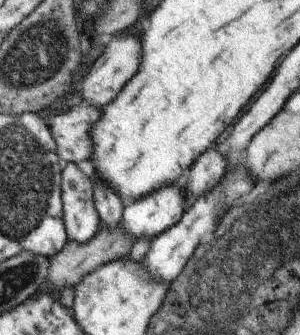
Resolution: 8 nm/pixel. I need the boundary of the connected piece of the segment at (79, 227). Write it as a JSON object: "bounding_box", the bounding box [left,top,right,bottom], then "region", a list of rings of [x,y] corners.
{"bounding_box":[60,163,100,243],"region":[[[67,163],[62,170],[60,194],[66,236],[82,243],[90,239],[100,225],[92,197],[92,180],[75,163]]]}

